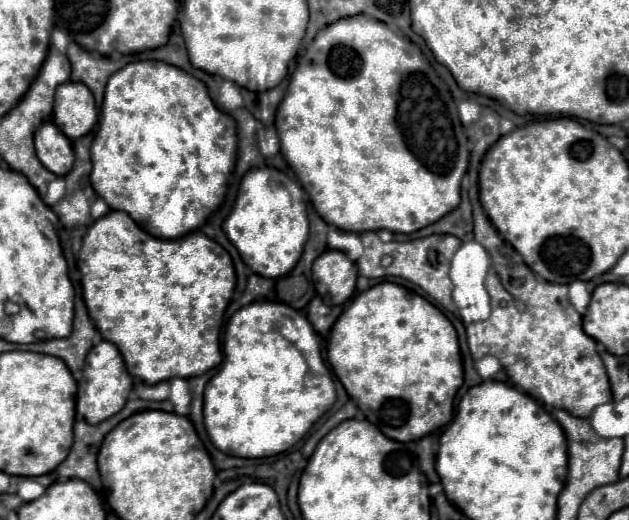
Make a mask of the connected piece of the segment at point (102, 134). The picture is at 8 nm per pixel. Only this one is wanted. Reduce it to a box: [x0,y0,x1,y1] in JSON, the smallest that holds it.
[91,60,237,238]

